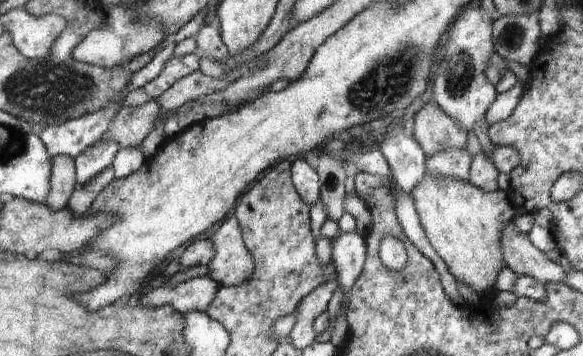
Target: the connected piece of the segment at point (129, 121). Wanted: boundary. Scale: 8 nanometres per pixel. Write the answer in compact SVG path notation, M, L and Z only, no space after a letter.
M151 98L142 106L122 106L98 141L114 141L122 148L140 148L155 125L174 117L177 111L178 109L165 112L161 105Z

